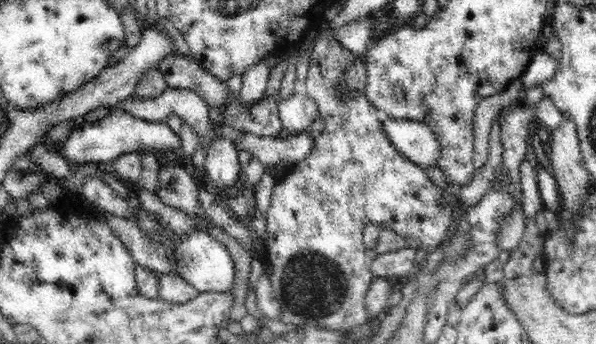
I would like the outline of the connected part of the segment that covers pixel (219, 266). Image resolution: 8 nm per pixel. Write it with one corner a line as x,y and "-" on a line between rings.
204,229
186,233
182,237
176,235
172,256
174,256
174,266
176,266
174,275
184,278
184,281
194,286
199,293
231,291
232,285
234,285
234,277
236,277
234,261
228,249

